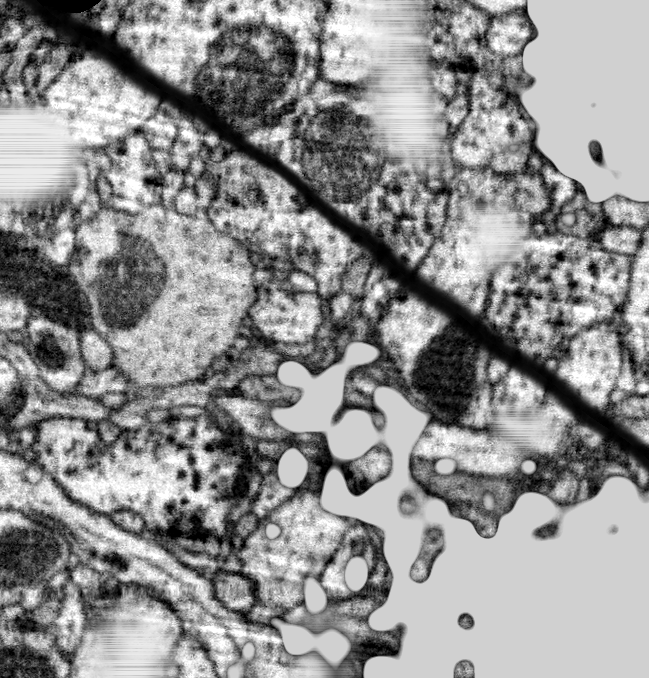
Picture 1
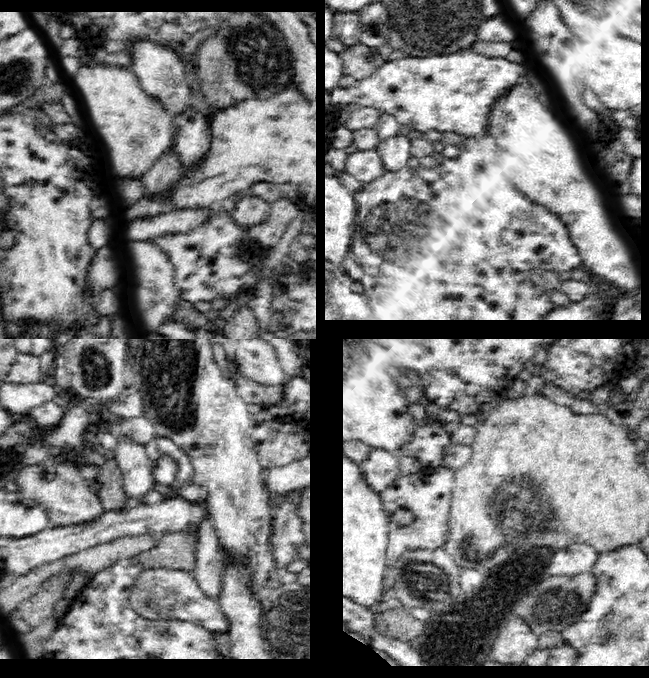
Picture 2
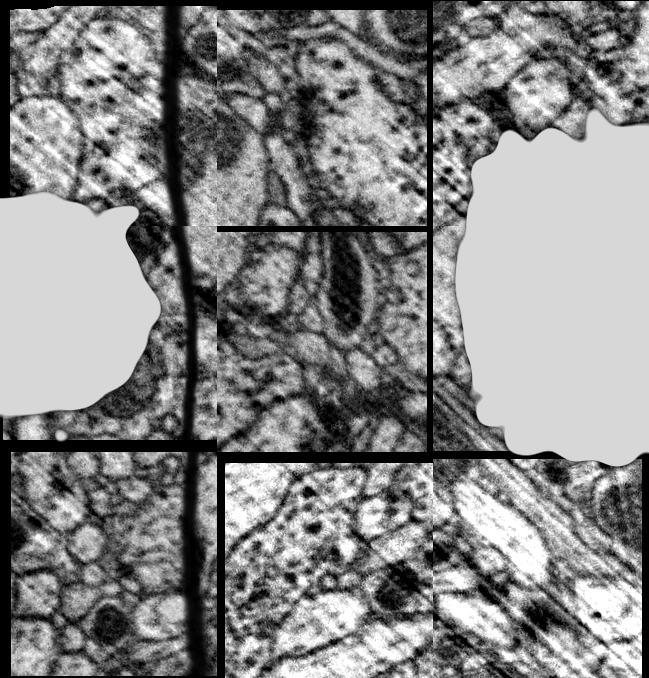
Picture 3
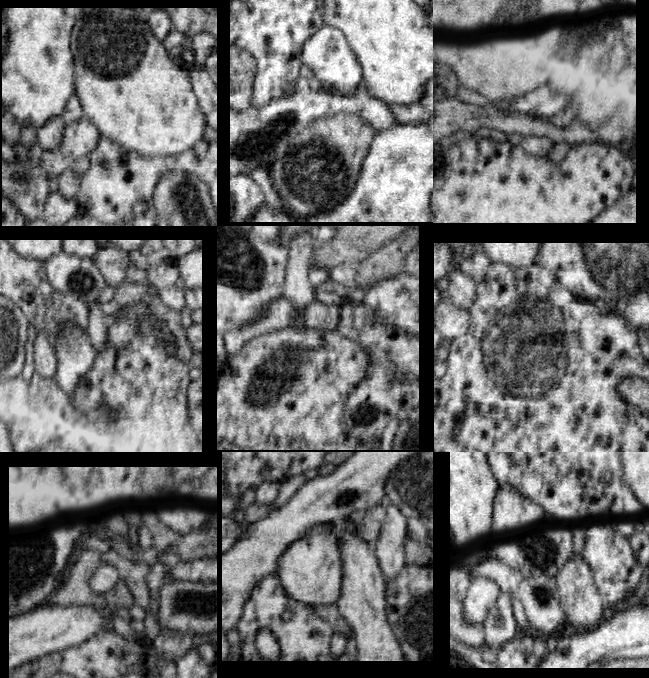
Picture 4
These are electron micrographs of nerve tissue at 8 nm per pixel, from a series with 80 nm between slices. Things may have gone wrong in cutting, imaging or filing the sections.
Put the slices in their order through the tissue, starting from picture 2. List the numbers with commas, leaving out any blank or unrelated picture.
2, 1, 4, 3

